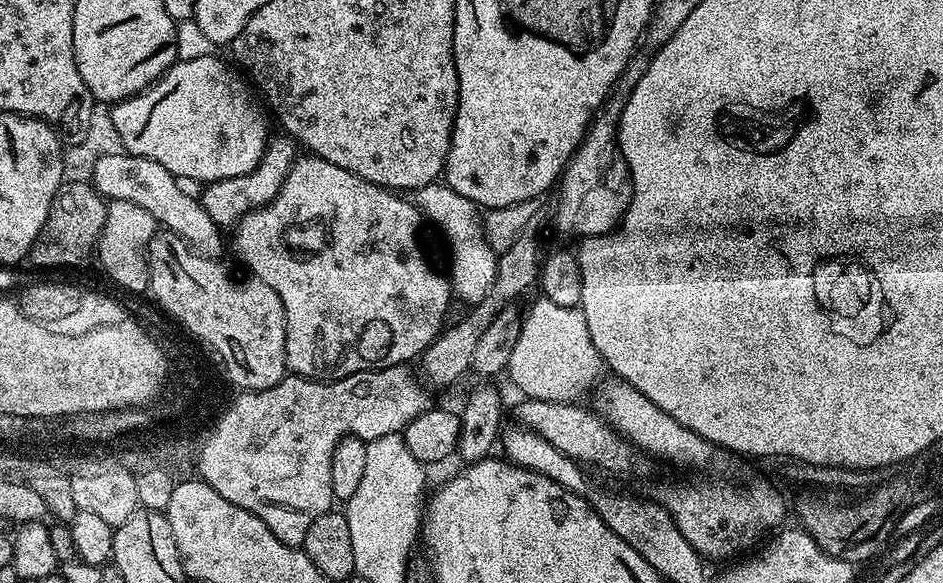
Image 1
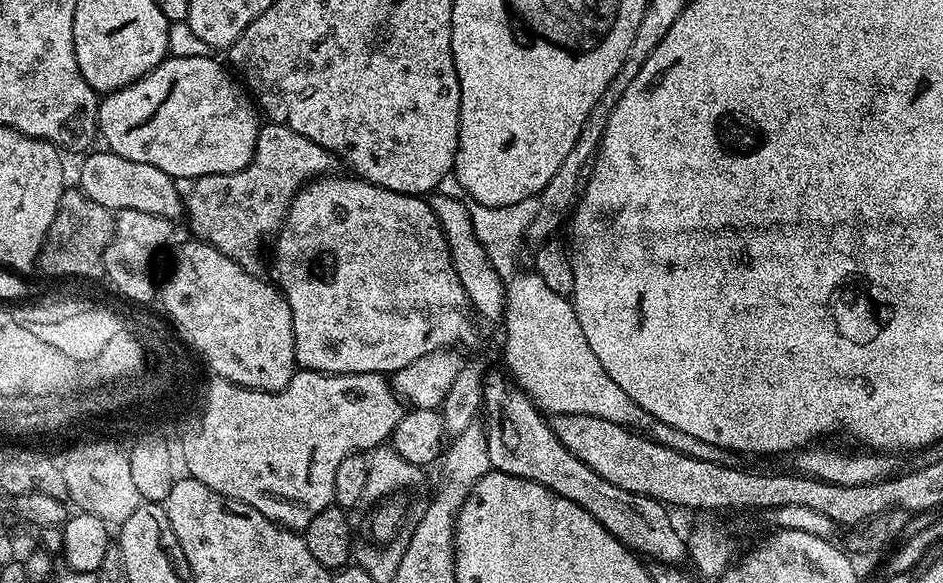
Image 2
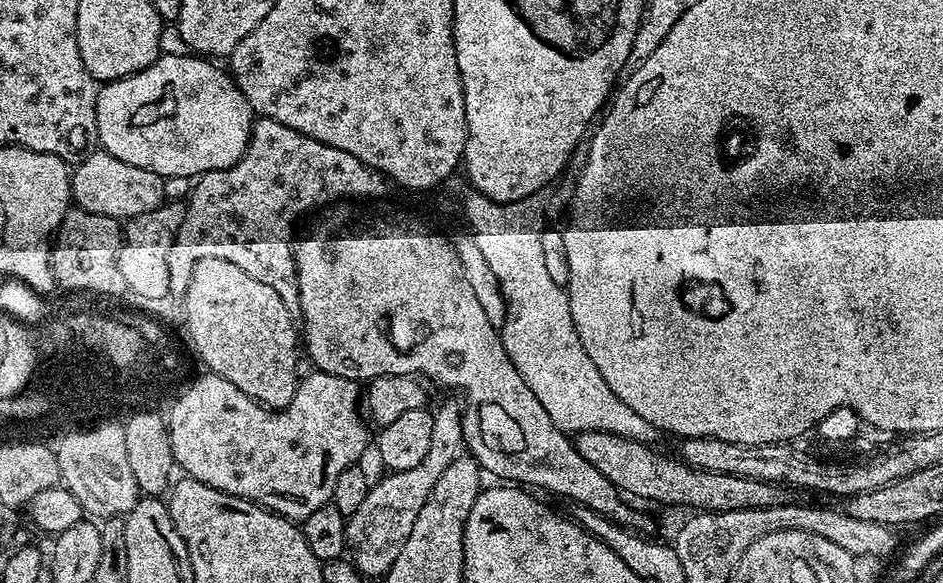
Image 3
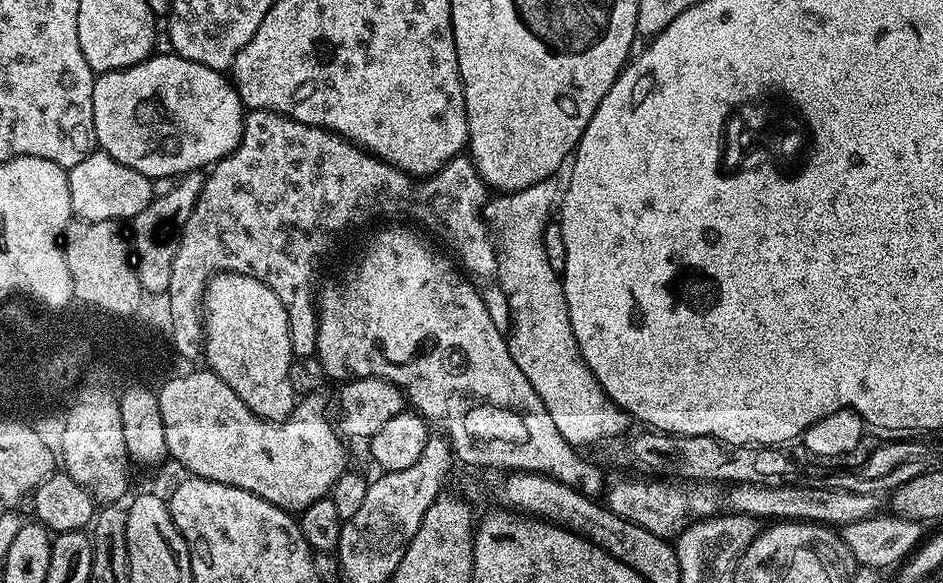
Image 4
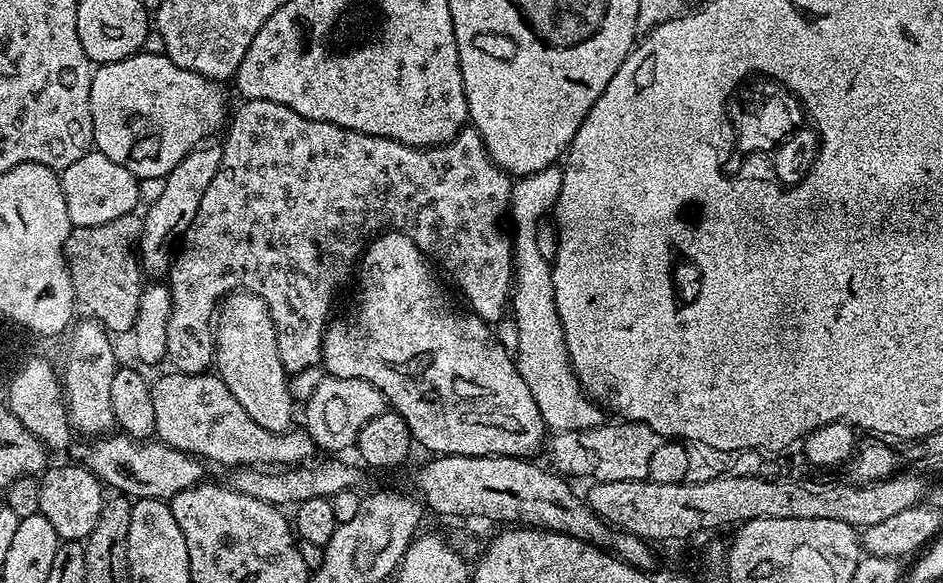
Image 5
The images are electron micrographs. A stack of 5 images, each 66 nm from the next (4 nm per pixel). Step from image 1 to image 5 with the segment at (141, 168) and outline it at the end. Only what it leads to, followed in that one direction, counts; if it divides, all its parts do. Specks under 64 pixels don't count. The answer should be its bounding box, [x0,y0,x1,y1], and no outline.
[60,150,141,228]

